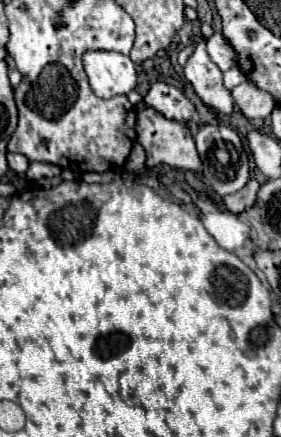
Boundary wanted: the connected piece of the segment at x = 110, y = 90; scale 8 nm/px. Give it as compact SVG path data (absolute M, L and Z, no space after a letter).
M86 51L84 71L92 91L102 99L126 95L136 87L134 63L116 51Z

